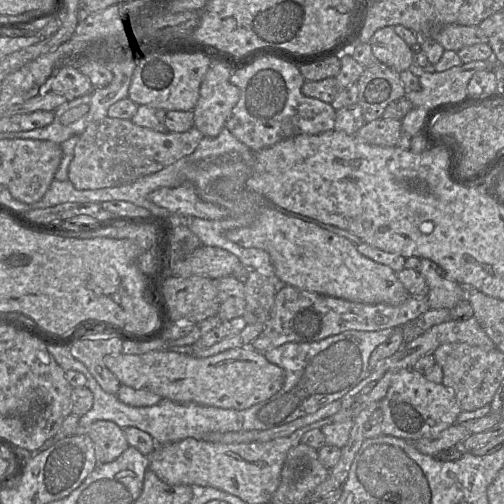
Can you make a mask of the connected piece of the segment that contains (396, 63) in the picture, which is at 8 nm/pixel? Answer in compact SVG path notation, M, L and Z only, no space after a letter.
M393 26L378 29L369 44L378 62L398 73L408 70L413 63L412 48L396 34Z

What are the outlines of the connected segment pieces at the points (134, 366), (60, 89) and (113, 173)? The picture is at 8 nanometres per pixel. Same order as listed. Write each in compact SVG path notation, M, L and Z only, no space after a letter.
M251 346L232 348L200 358L170 349L144 354L122 352L105 356L106 367L122 385L146 389L177 403L195 403L224 409L244 410L275 395L283 386L285 372Z
M72 63L60 65L50 78L50 91L64 96L68 101L87 95L92 90L89 79Z
M106 116L91 123L80 135L68 168L68 180L77 190L94 190L128 184L157 173L192 154L203 137L195 126L182 133L170 131L160 133L137 126L130 120Z

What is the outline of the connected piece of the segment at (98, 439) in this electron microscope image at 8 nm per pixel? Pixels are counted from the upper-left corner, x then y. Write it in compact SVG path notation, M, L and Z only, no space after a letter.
M112 421L93 422L86 428L86 435L94 444L97 464L116 460L129 447L124 429Z

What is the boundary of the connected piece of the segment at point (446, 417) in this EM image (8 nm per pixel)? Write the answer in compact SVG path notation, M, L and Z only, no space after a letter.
M412 369L398 372L386 396L380 402L383 412L383 434L414 442L424 437L432 437L457 422L462 412L452 389L428 381Z

